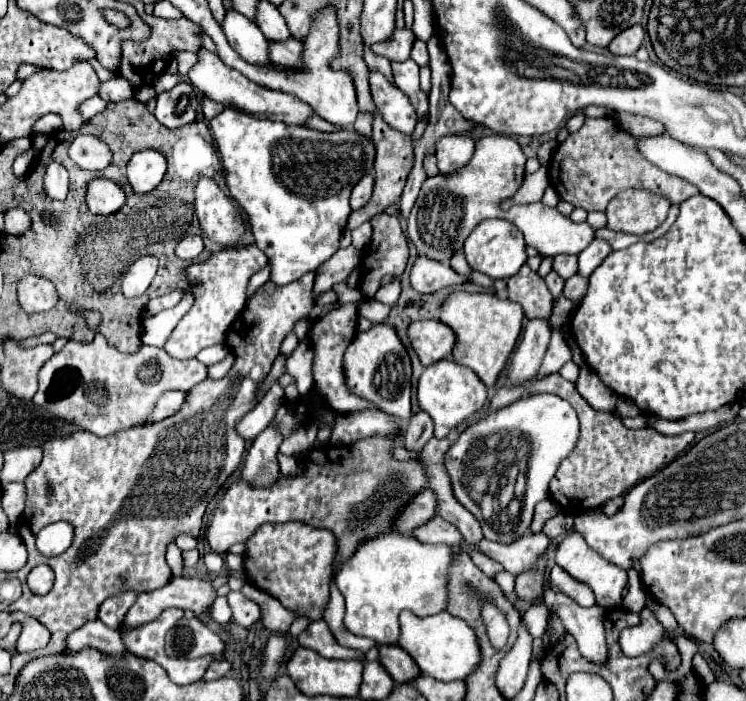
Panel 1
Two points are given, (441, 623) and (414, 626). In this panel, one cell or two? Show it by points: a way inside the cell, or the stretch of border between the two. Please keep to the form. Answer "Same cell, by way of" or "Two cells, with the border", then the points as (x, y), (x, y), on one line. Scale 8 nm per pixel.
Same cell, by way of (427, 623)

